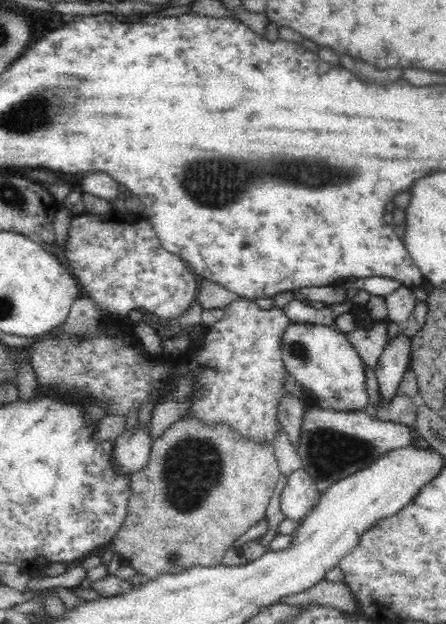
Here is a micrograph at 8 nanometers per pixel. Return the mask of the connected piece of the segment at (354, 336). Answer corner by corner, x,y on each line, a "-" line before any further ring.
386,317
384,321
374,324
370,330
364,330
362,326
353,326
348,334
344,334
358,351
365,366
372,367
374,370
386,345
389,323

